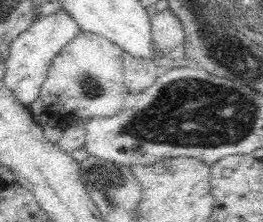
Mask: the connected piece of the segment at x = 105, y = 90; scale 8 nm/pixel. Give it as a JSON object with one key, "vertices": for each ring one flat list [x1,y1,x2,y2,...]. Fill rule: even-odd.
{"vertices":[[80,31,51,61,39,99,47,113,59,113,63,135,56,144,65,153,71,154,84,147,86,132,83,125,87,118,111,117,122,108,128,93,124,82,123,54,123,49,115,42,95,33],[79,119,83,121,80,126]]}

